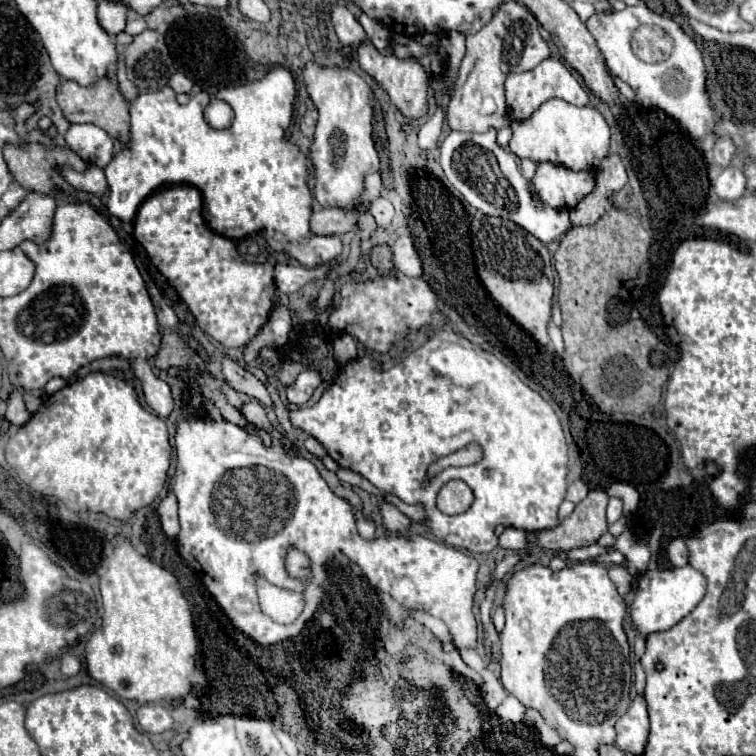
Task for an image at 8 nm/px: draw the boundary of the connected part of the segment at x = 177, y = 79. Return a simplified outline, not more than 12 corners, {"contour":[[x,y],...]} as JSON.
{"contour":[[176,72],[168,84],[176,94],[190,94],[192,82]]}

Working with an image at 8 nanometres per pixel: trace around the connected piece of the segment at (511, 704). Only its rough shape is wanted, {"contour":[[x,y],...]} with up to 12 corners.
{"contour":[[506,696],[496,714],[506,722],[520,722],[524,706],[518,698]]}

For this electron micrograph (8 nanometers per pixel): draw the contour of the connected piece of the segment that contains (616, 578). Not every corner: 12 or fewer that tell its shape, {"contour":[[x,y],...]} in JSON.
{"contour":[[624,566],[608,570],[620,596],[632,592],[634,578]]}

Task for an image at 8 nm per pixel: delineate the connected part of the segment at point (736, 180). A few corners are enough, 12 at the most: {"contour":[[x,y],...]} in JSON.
{"contour":[[728,166],[714,184],[718,200],[734,202],[746,192],[746,176]]}

